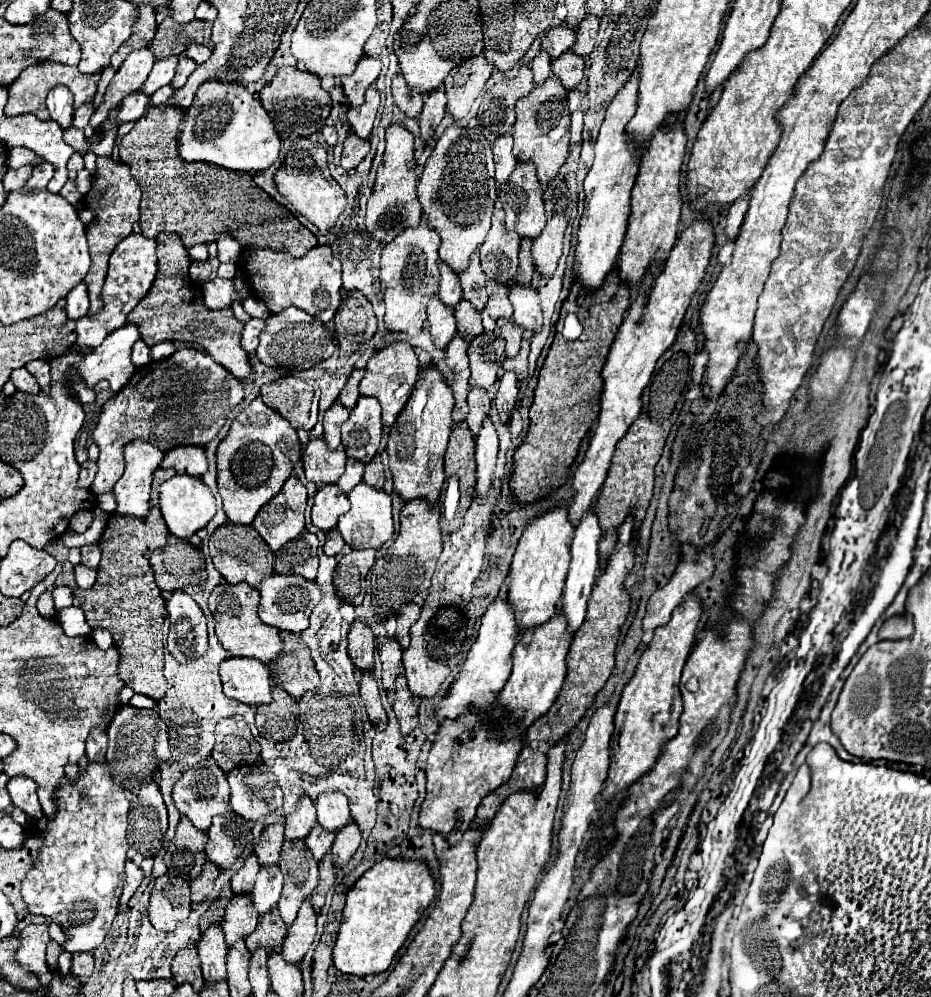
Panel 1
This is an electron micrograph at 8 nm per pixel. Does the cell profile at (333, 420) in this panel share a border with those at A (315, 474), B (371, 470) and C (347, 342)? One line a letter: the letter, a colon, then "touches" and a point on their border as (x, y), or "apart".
A: touches (328, 445)
B: apart
C: apart

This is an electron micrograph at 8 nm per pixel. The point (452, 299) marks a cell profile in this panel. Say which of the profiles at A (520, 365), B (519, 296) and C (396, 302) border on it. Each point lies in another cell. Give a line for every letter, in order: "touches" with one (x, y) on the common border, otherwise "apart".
A: apart
B: apart
C: touches (439, 276)

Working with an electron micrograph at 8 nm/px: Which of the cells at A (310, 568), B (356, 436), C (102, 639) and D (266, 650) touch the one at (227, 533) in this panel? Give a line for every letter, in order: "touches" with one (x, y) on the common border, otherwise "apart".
A: touches (274, 562)
B: apart
C: apart
D: touches (240, 582)

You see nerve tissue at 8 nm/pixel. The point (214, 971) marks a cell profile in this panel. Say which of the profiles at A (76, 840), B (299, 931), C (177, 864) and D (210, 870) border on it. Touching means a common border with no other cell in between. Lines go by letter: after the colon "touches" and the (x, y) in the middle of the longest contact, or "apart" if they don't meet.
A: apart
B: apart
C: apart
D: apart

